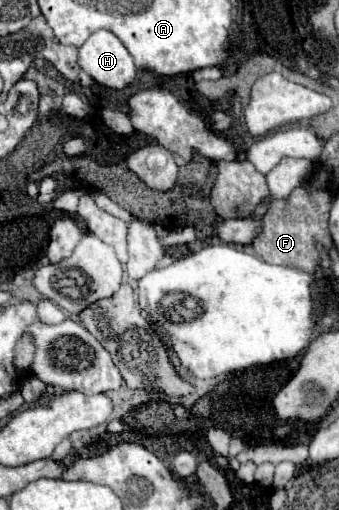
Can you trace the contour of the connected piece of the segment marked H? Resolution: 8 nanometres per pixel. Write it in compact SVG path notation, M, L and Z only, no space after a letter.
M98 30L80 46L80 68L98 84L120 90L136 78L136 68L126 46L110 32Z

